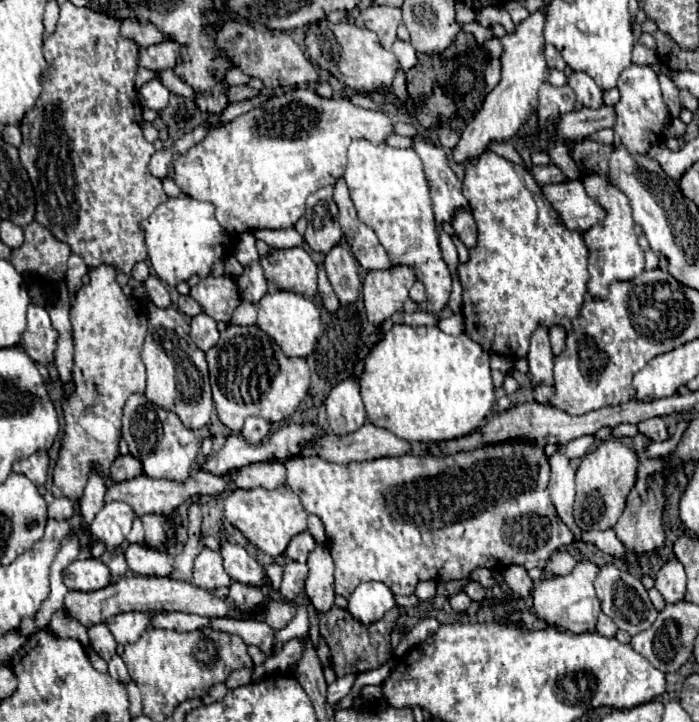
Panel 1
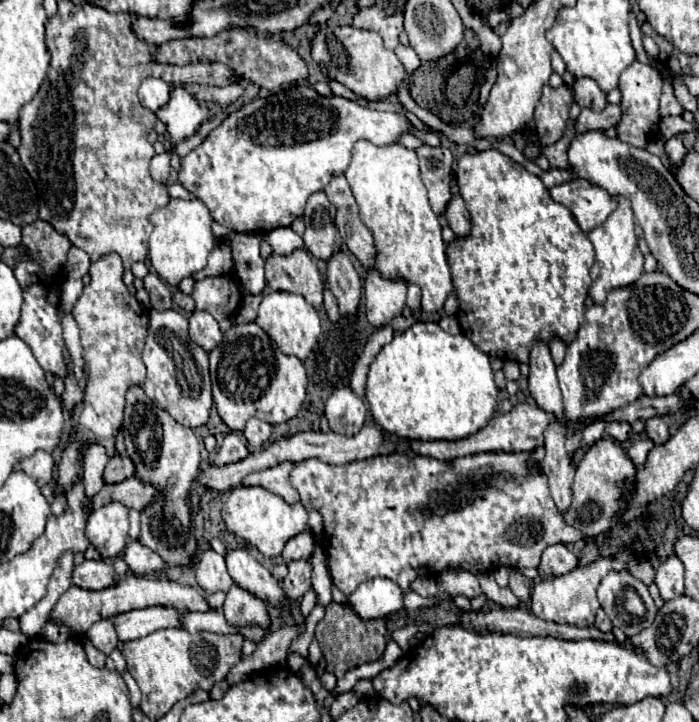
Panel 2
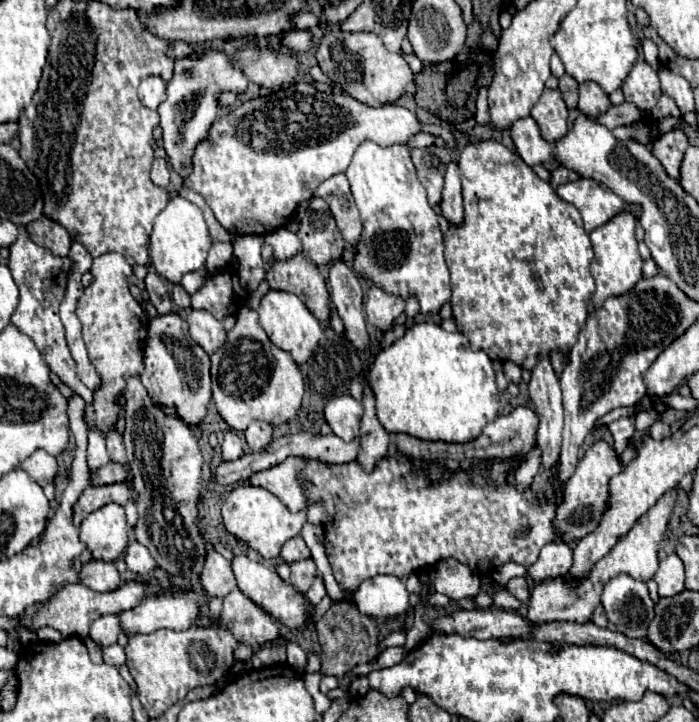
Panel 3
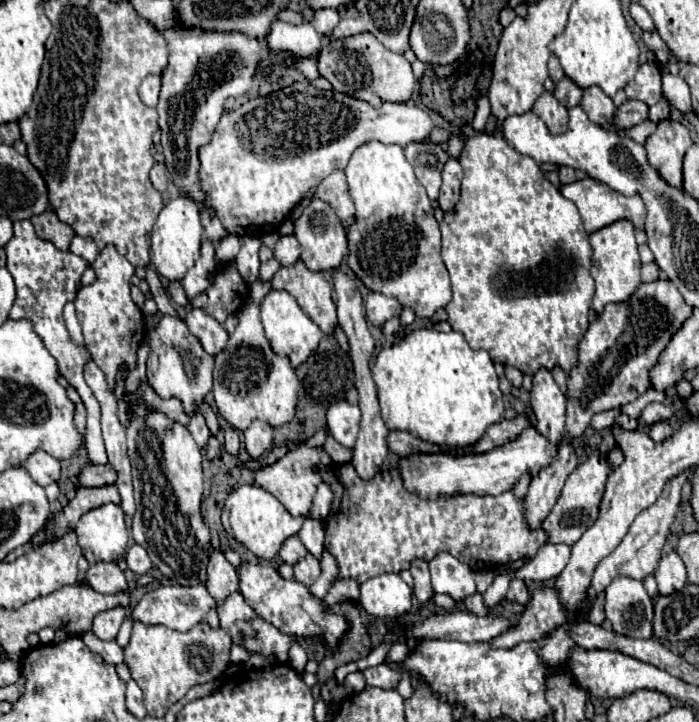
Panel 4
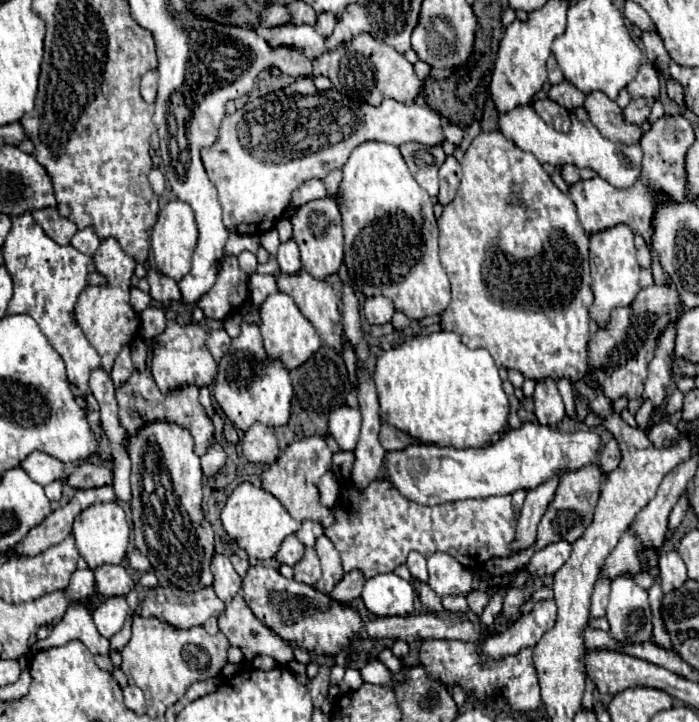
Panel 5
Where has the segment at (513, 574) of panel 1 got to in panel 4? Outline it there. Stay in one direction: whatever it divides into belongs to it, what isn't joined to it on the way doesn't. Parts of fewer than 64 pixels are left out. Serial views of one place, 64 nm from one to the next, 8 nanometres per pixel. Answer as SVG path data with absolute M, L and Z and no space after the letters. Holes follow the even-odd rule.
M512 580L510 582L506 600L508 602L518 602L518 604L526 604L530 600L530 594L528 594L528 590L526 590L526 586L524 586L522 580Z

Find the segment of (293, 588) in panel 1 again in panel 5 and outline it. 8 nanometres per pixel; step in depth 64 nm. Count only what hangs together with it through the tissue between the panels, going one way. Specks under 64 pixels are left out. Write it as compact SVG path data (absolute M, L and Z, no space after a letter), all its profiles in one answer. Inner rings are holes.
M308 546L306 552L304 552L304 558L294 566L294 580L314 586L320 580L320 576L322 576L320 560L318 560L314 548Z

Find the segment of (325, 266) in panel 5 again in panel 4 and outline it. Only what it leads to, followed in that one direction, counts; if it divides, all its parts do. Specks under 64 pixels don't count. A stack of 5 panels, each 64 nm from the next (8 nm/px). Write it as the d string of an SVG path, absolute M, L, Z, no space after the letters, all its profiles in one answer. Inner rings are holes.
M312 200L302 216L294 222L294 234L298 234L298 242L300 242L300 260L306 264L308 270L312 272L324 272L324 270L336 270L344 258L344 254L348 252L348 240L346 240L346 230L340 222L340 218L336 216L336 212L332 210L332 206L324 200Z

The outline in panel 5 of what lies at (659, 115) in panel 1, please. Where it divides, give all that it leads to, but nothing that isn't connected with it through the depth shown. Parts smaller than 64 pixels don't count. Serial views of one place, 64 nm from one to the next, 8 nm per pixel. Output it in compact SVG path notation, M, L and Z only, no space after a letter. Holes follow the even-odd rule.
M642 64L638 76L628 84L628 92L632 98L636 98L636 96L658 98L658 90L660 90L658 72L652 64Z

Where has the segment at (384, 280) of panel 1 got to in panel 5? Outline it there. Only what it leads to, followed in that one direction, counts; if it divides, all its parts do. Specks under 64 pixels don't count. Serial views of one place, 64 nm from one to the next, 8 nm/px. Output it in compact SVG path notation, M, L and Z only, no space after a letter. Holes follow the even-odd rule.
M374 296L374 298L368 298L364 302L364 316L368 320L368 324L378 324L378 326L384 326L392 320L392 314L396 310L392 308L392 302L384 296Z

